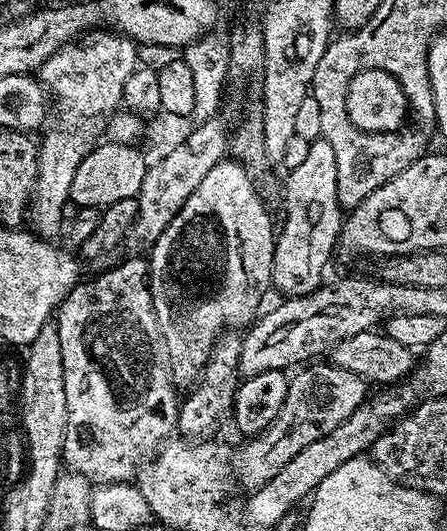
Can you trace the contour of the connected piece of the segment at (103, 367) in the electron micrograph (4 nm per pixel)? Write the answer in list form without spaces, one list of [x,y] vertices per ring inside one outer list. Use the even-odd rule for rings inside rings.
[[[142,256],[130,257],[134,258],[112,267],[111,270],[104,271],[99,278],[94,278],[91,282],[79,281],[78,285],[68,291],[65,300],[56,311],[56,325],[60,332],[60,356],[64,364],[64,400],[68,400],[68,428],[64,432],[62,460],[67,471],[79,474],[90,484],[130,482],[141,471],[143,465],[153,459],[163,443],[175,433],[178,425],[180,398],[174,395],[176,387],[174,378],[170,374],[168,344],[164,342],[164,336],[160,332],[160,324],[156,320],[156,312],[152,308],[148,262]]]

